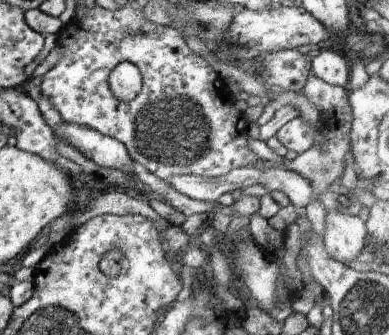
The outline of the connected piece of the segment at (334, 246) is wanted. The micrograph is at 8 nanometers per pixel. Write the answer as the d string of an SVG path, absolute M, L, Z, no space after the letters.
M354 210L327 211L323 242L331 258L348 265L365 244L366 226Z

